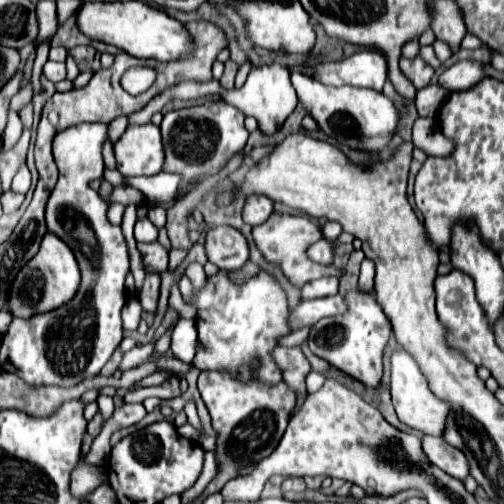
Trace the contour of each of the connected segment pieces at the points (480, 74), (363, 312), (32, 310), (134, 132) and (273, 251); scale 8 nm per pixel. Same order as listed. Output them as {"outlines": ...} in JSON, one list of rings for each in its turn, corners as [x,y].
{"outlines":[[[[464,60],[464,62],[456,62],[454,66],[446,68],[440,78],[438,84],[450,92],[454,90],[468,90],[472,86],[476,86],[480,80],[484,78],[484,70],[480,62],[472,62],[472,60]]],[[[356,290],[356,292],[346,294],[346,302],[348,302],[346,314],[322,318],[312,326],[308,346],[318,358],[326,360],[330,366],[342,370],[344,374],[366,384],[368,388],[376,388],[380,384],[380,378],[384,372],[382,356],[384,356],[384,348],[388,344],[392,326],[390,326],[386,314],[382,312],[382,308],[378,306],[374,294],[364,294],[364,292]]],[[[46,232],[38,254],[20,270],[20,276],[16,276],[12,284],[12,292],[8,296],[8,310],[20,318],[32,318],[34,314],[50,312],[52,308],[58,308],[60,304],[72,300],[78,284],[80,270],[76,258],[72,256],[72,250],[56,234]]],[[[132,124],[114,142],[116,170],[122,176],[154,176],[162,170],[164,150],[160,128],[154,124]]],[[[274,212],[262,226],[254,226],[252,228],[252,236],[254,236],[256,248],[262,252],[262,256],[268,262],[276,264],[282,270],[282,274],[288,278],[288,282],[294,284],[296,288],[302,288],[306,282],[322,278],[322,276],[336,276],[336,278],[342,276],[340,268],[316,264],[316,262],[312,262],[306,256],[308,246],[314,244],[314,242],[318,242],[322,238],[320,226],[316,226],[308,216],[290,216],[290,214]]]]}

